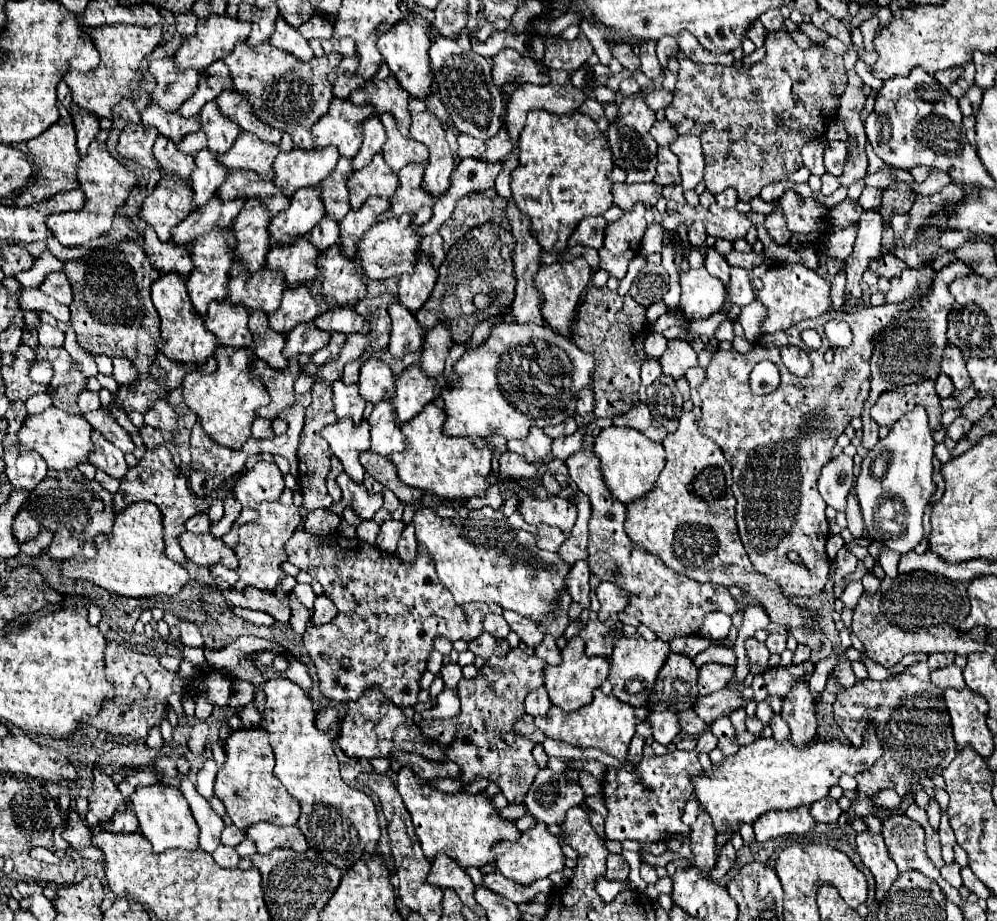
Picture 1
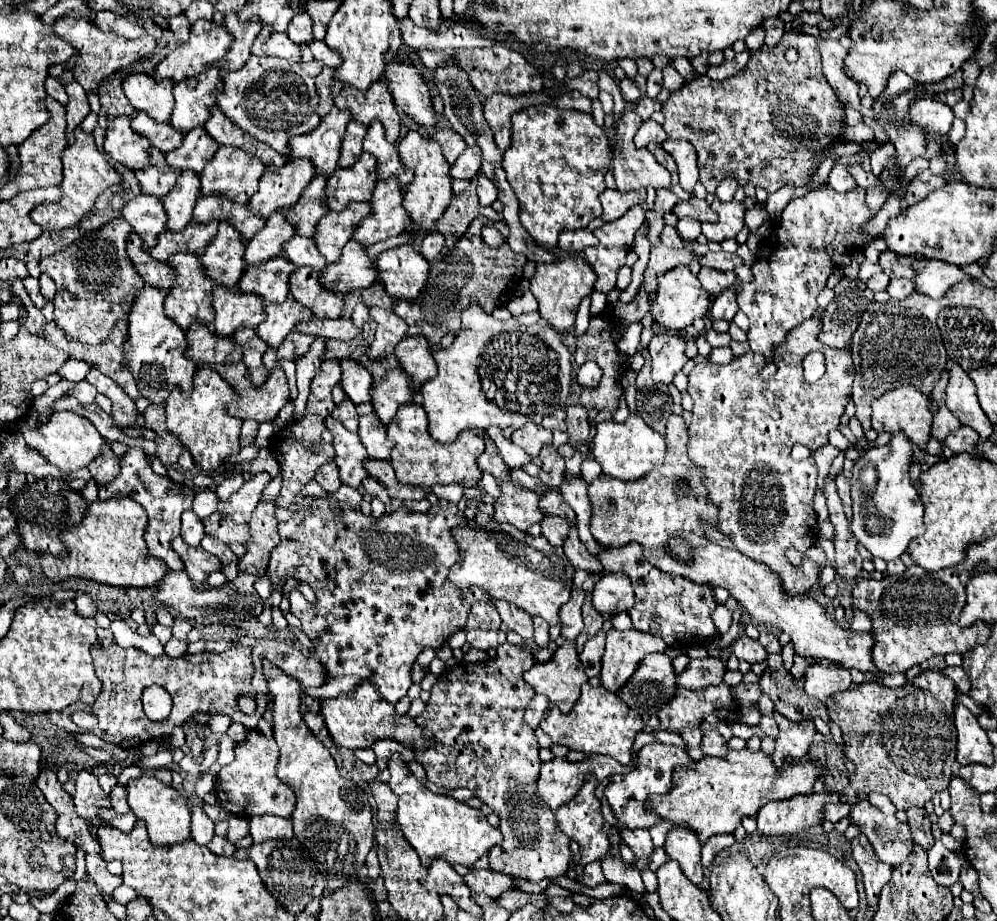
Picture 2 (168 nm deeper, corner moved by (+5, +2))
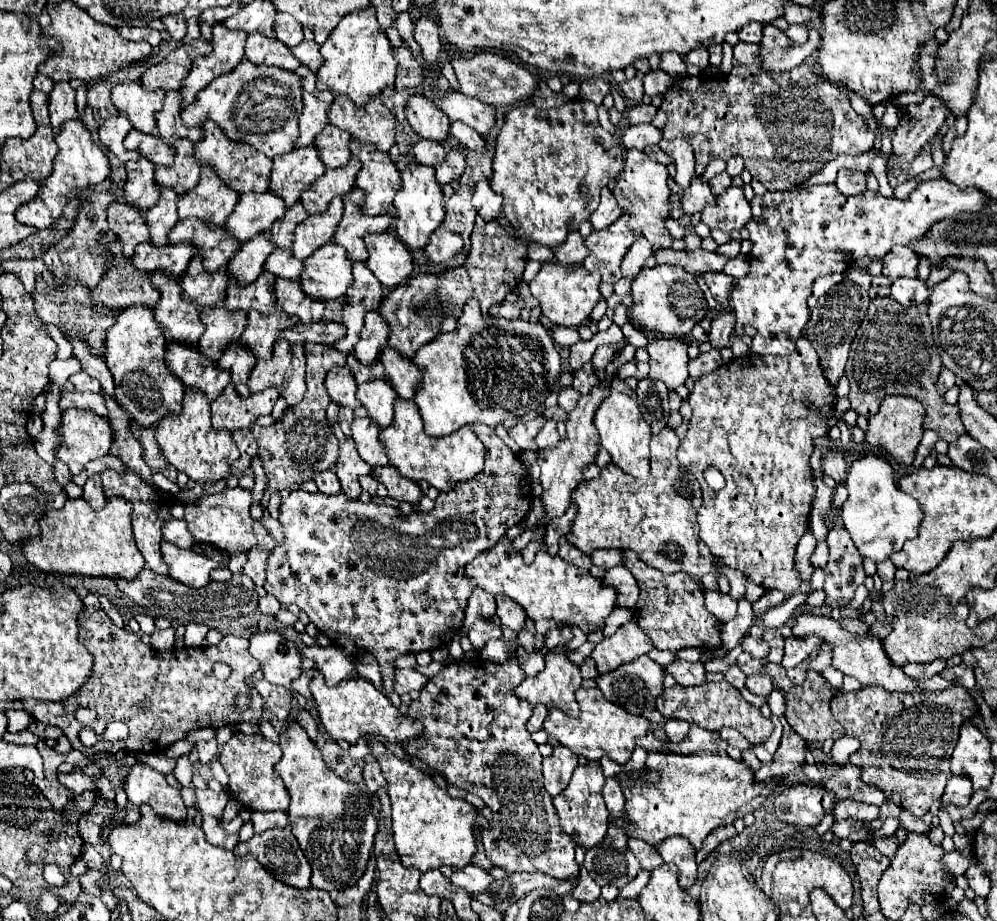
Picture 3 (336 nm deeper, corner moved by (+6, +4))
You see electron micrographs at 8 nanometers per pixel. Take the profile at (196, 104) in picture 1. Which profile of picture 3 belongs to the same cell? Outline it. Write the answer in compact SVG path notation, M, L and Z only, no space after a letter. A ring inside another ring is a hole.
M176 91L166 93L164 107L156 113L156 133L170 147L174 147L174 143L178 139L188 139L188 141L196 143L202 137L202 127L184 129L184 125L180 121L180 101L176 101Z

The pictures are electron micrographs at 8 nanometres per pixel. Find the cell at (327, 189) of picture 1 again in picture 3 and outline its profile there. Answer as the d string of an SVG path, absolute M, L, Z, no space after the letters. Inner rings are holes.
M300 201L288 209L288 213L276 221L276 225L270 229L270 241L274 243L274 247L278 249L290 249L292 245L292 233L296 229L296 225L300 225L300 221L304 221L304 217L308 217L308 213L304 213L304 207L300 205Z

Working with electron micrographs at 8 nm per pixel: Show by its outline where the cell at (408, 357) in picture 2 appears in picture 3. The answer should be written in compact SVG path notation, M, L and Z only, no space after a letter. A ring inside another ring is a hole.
M384 347L380 361L384 365L384 373L388 383L394 387L398 397L412 399L416 385L420 385L420 371L412 365L410 359L400 357L392 347Z

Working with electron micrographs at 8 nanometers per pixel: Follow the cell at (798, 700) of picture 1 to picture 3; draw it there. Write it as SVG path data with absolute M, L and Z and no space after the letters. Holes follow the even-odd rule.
M780 717L780 721L784 725L782 743L780 743L776 755L774 755L774 761L770 765L762 765L760 771L756 771L754 783L762 783L762 781L770 781L770 779L780 779L784 775L796 771L804 763L806 741L798 733L794 733L794 729L788 725L788 721L784 717Z

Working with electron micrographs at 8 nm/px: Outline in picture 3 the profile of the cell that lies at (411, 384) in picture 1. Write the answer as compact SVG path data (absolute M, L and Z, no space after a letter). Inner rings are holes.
M374 379L358 385L356 397L366 407L368 417L380 425L380 429L392 423L396 393L392 393L392 385L388 385L386 379Z

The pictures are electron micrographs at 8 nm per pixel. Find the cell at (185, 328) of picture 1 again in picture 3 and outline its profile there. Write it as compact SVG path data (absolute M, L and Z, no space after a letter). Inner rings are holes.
M132 305L132 309L124 309L118 313L116 323L106 333L106 365L114 377L114 393L116 403L136 421L140 427L152 427L162 421L168 413L180 413L180 399L184 395L184 385L164 369L164 353L166 341L160 333L160 327L154 323L150 309L140 309L140 305Z

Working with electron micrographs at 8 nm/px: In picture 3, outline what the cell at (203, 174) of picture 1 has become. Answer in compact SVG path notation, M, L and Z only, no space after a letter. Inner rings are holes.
M162 189L160 191L160 201L148 209L148 213L144 213L144 221L148 225L148 233L150 233L150 243L156 247L162 247L168 243L168 229L172 229L172 225L178 223L176 219L176 193L172 193L172 189Z

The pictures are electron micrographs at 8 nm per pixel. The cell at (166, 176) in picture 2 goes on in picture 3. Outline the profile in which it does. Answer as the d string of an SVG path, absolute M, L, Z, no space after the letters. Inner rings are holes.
M140 157L138 161L126 163L126 173L124 201L138 211L148 211L160 197L160 187L154 183L154 165Z

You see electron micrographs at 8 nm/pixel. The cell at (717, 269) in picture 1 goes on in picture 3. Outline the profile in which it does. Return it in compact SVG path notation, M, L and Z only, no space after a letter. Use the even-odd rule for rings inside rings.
M706 273L704 281L708 285L708 289L712 291L712 297L720 303L722 309L728 309L728 301L730 301L730 291L734 287L734 279L724 275L724 273Z

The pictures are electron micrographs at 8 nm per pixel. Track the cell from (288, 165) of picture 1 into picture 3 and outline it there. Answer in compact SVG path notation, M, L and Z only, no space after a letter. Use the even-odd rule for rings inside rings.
M242 193L234 211L226 219L224 229L244 243L256 235L268 233L284 213L284 201L274 193Z

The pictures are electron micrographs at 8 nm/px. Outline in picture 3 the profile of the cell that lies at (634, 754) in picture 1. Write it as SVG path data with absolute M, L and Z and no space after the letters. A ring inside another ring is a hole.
M564 745L554 747L552 755L544 759L544 787L546 787L546 791L552 797L562 793L576 767L578 767L578 755L576 753L572 753Z

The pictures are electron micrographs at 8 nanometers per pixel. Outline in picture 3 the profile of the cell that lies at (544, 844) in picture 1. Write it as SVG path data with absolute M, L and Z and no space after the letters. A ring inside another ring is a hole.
M482 659L452 661L436 677L428 679L426 687L420 691L420 699L410 703L408 717L418 719L424 725L424 731L418 739L404 741L402 749L408 755L424 761L428 767L436 769L446 781L462 787L472 795L478 795L492 811L488 829L482 833L482 843L488 859L496 867L502 867L508 873L540 871L556 879L576 879L576 845L560 829L556 807L552 805L552 797L542 783L542 755L526 729L526 721L532 715L532 705L528 705L528 701L520 701L512 693L512 689L520 685L524 677L526 675L516 659L508 663L488 663Z

